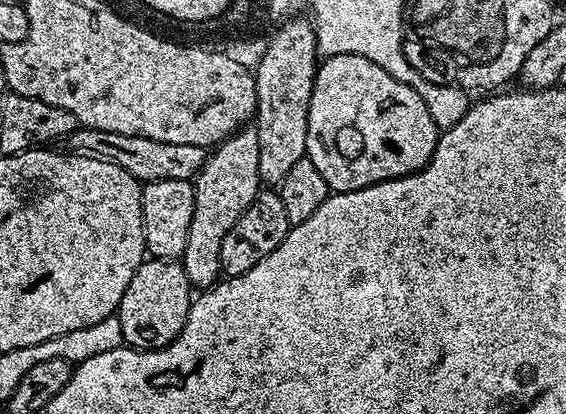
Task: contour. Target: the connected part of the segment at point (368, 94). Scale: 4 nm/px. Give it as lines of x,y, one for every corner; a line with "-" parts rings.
332,55
321,60
318,72
314,78
312,101
308,105
306,158
312,161
312,165
316,165
316,169
320,169
320,177
324,177
324,181
330,186
331,192
337,193
339,191
364,189
372,186
373,183
382,183
386,179
399,179
405,175
416,173
427,163
432,157
432,153
438,148
439,134
437,125
432,121
432,113
428,109
428,105
424,105
420,93
416,93
416,89
404,85
404,81
396,81
396,77
384,73
384,69
380,69
380,65
368,61
368,57
363,55

